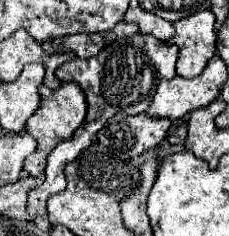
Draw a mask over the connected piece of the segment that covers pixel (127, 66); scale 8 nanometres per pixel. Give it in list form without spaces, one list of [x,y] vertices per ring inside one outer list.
[[[137,34],[137,36],[129,36],[129,38],[121,38],[109,46],[105,46],[97,56],[93,58],[75,58],[65,62],[61,68],[57,68],[57,78],[59,80],[73,80],[81,86],[81,90],[87,96],[87,118],[85,124],[73,134],[71,140],[63,140],[47,158],[47,168],[45,168],[45,182],[37,188],[33,188],[29,192],[29,212],[31,212],[31,220],[35,220],[39,214],[45,214],[45,202],[49,196],[65,190],[67,182],[65,182],[65,164],[73,162],[79,152],[83,152],[85,148],[89,148],[93,144],[95,134],[103,128],[103,124],[113,118],[117,112],[125,112],[125,114],[141,114],[147,112],[157,84],[161,78],[175,78],[175,62],[177,62],[177,54],[179,48],[173,44],[165,44],[159,38],[151,36],[151,34]]]

